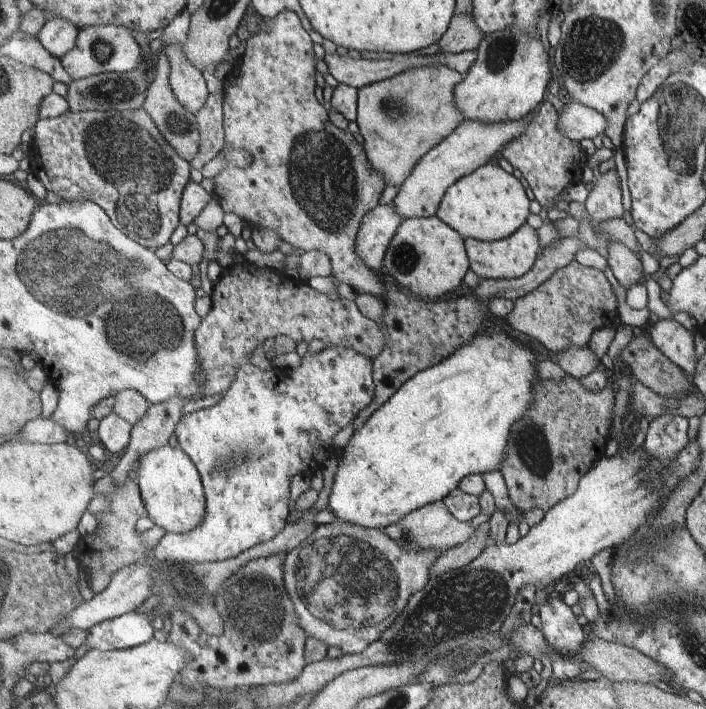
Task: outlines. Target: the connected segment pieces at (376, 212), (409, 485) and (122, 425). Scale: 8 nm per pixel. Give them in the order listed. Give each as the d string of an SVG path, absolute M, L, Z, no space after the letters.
M394 202L389 205L379 205L364 219L357 248L359 255L375 271L385 266L390 245L403 222L404 218L400 216Z
M488 326L472 342L458 349L454 354L444 359L441 363L420 371L413 376L376 414L364 425L356 430L350 444L339 454L340 465L336 474L335 484L330 495L330 509L342 521L352 524L361 524L368 528L385 529L390 525L399 523L407 514L420 510L430 503L444 501L456 489L460 488L464 479L470 475L490 475L503 470L504 463L509 457L509 438L512 427L523 419L531 410L535 400L535 385L541 381L538 356L530 348L511 338L500 328Z
M116 411L101 420L99 428L99 438L102 446L110 453L119 453L124 448L129 448L134 425Z

